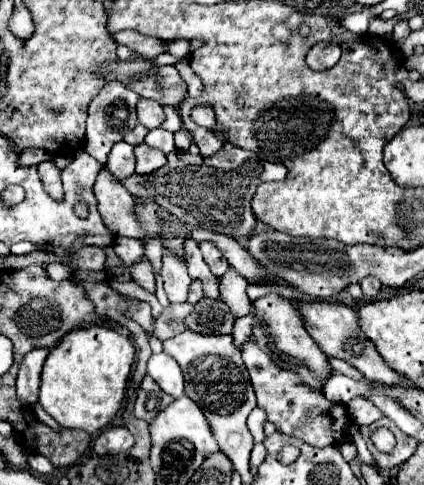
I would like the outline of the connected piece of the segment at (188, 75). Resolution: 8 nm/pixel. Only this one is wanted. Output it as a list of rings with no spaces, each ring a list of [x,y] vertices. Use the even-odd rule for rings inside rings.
[[[180,61],[178,65],[176,65],[176,69],[180,71],[180,77],[186,81],[186,85],[188,85],[188,95],[190,97],[198,97],[200,93],[202,93],[202,81],[200,81],[200,77],[190,69],[190,65],[188,65],[188,61]]]

